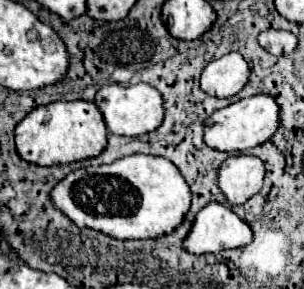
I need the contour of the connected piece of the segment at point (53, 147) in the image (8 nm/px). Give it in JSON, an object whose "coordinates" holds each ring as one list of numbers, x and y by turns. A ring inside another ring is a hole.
{"coordinates":[[56,101,36,107,16,125,16,149,20,157,36,165,64,165,98,157,108,145,108,129,102,111,88,101]]}

